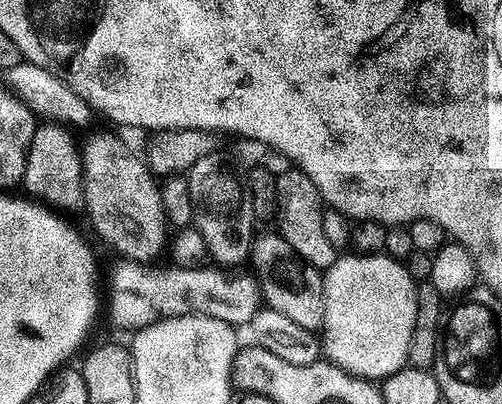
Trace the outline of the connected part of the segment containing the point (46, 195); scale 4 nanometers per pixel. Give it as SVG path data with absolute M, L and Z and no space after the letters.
M63 123L37 124L34 139L30 139L30 151L26 155L22 185L29 189L25 189L29 194L51 206L79 210L84 204L86 157L81 142L79 145L72 133L75 132Z

